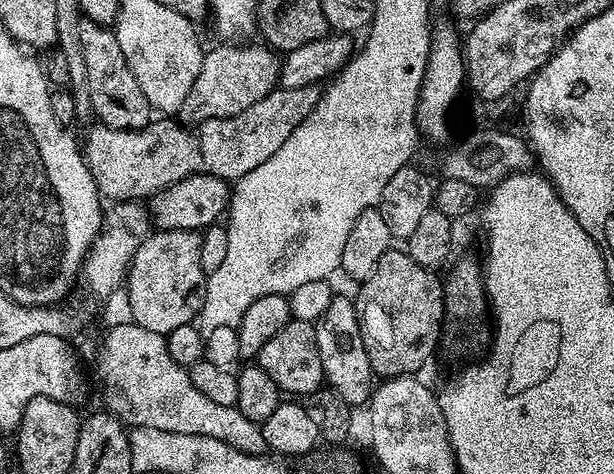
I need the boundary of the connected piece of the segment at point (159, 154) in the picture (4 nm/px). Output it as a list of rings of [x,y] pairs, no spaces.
[[[319,84],[301,86],[300,89],[287,89],[276,86],[261,102],[253,102],[249,110],[241,110],[241,114],[229,118],[213,118],[202,120],[199,124],[191,124],[187,128],[178,128],[174,119],[159,118],[141,129],[131,128],[126,132],[120,128],[111,128],[108,124],[96,123],[95,128],[87,132],[87,141],[82,141],[83,156],[87,159],[89,170],[93,174],[95,184],[99,188],[100,197],[111,202],[143,202],[161,191],[173,186],[193,174],[213,174],[228,182],[241,179],[249,170],[257,170],[265,158],[273,153],[313,114],[321,95]]]

